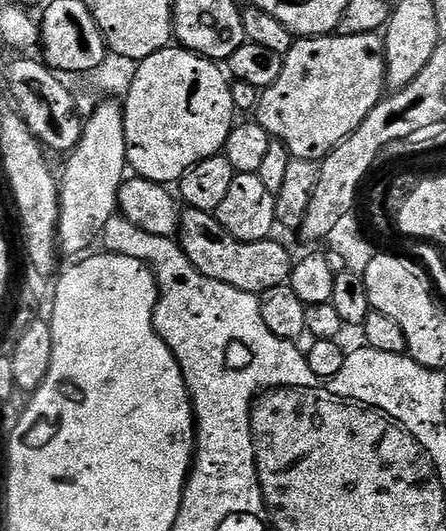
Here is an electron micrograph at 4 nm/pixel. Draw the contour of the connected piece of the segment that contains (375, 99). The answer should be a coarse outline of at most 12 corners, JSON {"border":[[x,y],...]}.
{"border":[[380,34],[301,37],[254,120],[320,162],[385,97]]}

